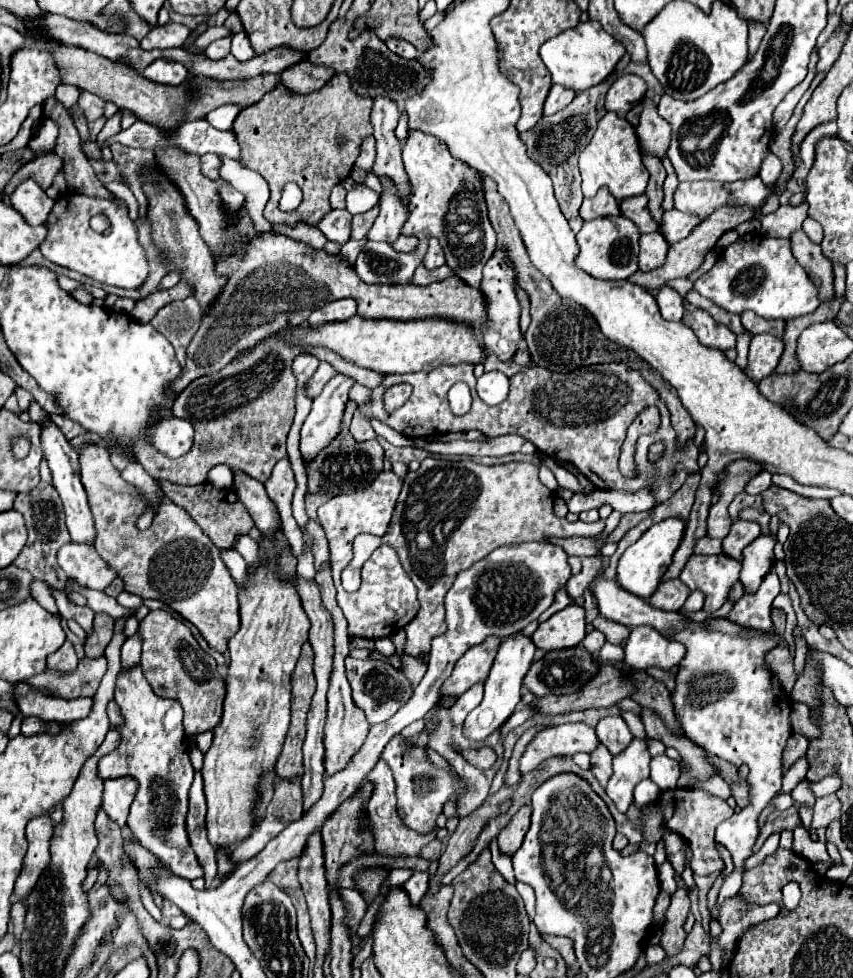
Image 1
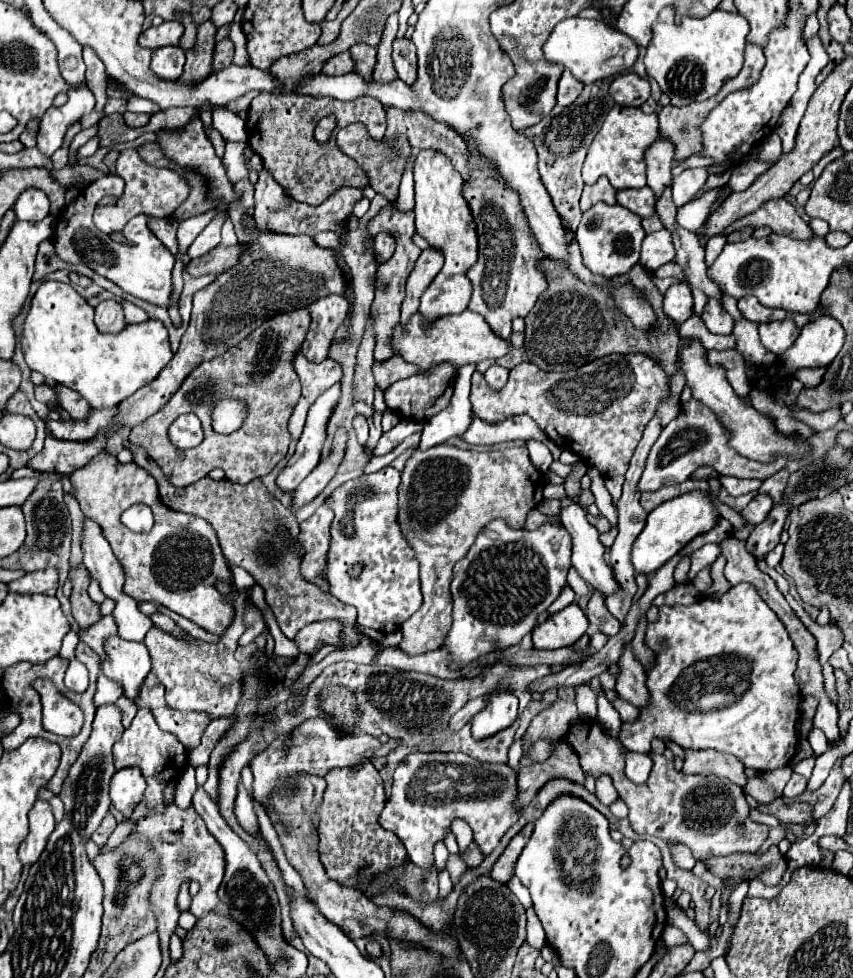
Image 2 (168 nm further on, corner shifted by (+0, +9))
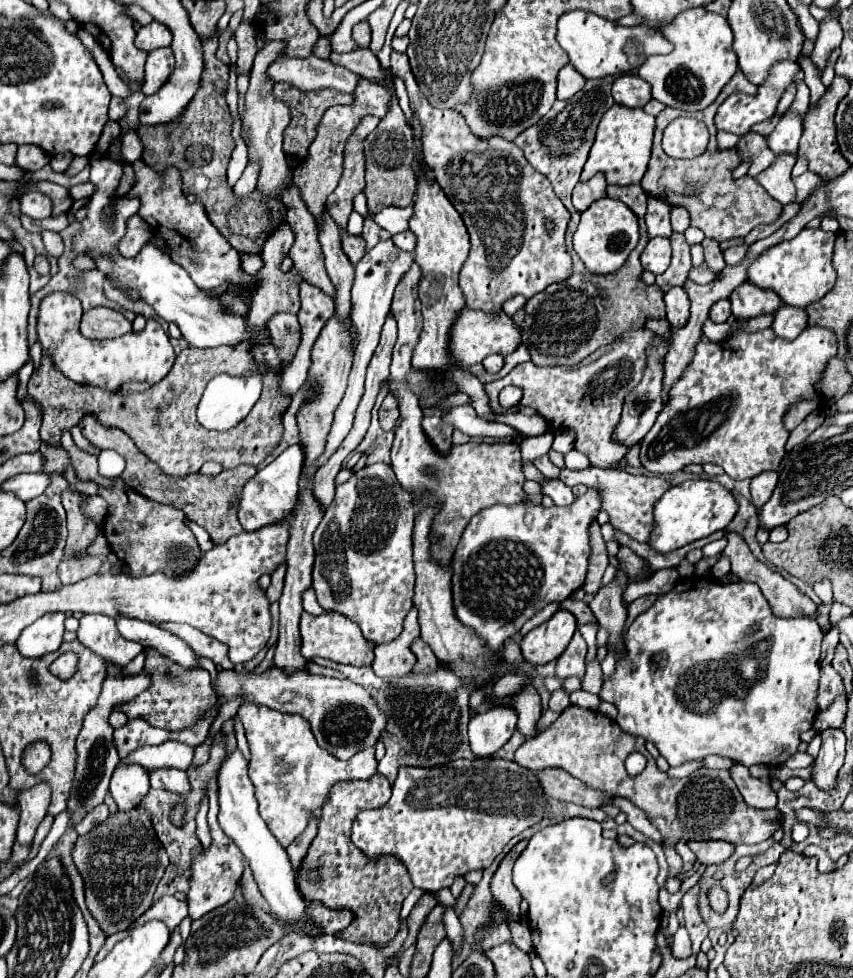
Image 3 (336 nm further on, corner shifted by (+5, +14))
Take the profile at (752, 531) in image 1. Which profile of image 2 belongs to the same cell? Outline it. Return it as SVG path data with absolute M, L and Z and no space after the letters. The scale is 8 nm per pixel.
M757 495L757 497L741 511L741 517L745 519L745 523L757 525L757 523L761 523L761 521L769 515L771 509L773 509L771 497L769 497L769 495Z

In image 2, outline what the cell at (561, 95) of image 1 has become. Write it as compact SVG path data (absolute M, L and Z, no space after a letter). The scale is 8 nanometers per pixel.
M567 69L563 71L561 79L559 79L559 89L557 89L557 103L559 105L571 105L579 93L583 91L583 83L577 81Z

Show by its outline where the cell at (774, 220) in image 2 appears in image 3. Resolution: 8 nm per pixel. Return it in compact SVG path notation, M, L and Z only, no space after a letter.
M740 70L734 74L734 78L724 86L724 90L720 92L718 100L702 112L692 114L694 118L706 122L708 130L710 130L710 144L708 150L700 156L700 158L692 158L692 160L676 160L666 156L666 152L660 146L662 140L662 132L668 126L668 122L672 122L676 116L680 116L680 110L674 108L666 108L658 114L656 118L656 132L654 132L654 148L652 148L652 158L648 164L648 170L640 182L640 186L644 188L644 192L650 198L664 198L670 206L682 206L688 210L690 214L690 226L700 228L704 232L706 238L712 238L716 242L724 242L730 238L744 238L752 228L756 228L758 224L772 224L780 212L782 206L780 202L776 202L758 182L756 178L748 176L748 180L734 180L732 178L732 170L742 162L738 148L730 148L730 150L720 150L718 142L716 142L716 126L714 126L714 114L718 110L718 106L736 92L748 92L748 94L756 94L758 88L748 82L744 78L744 74L740 74Z

